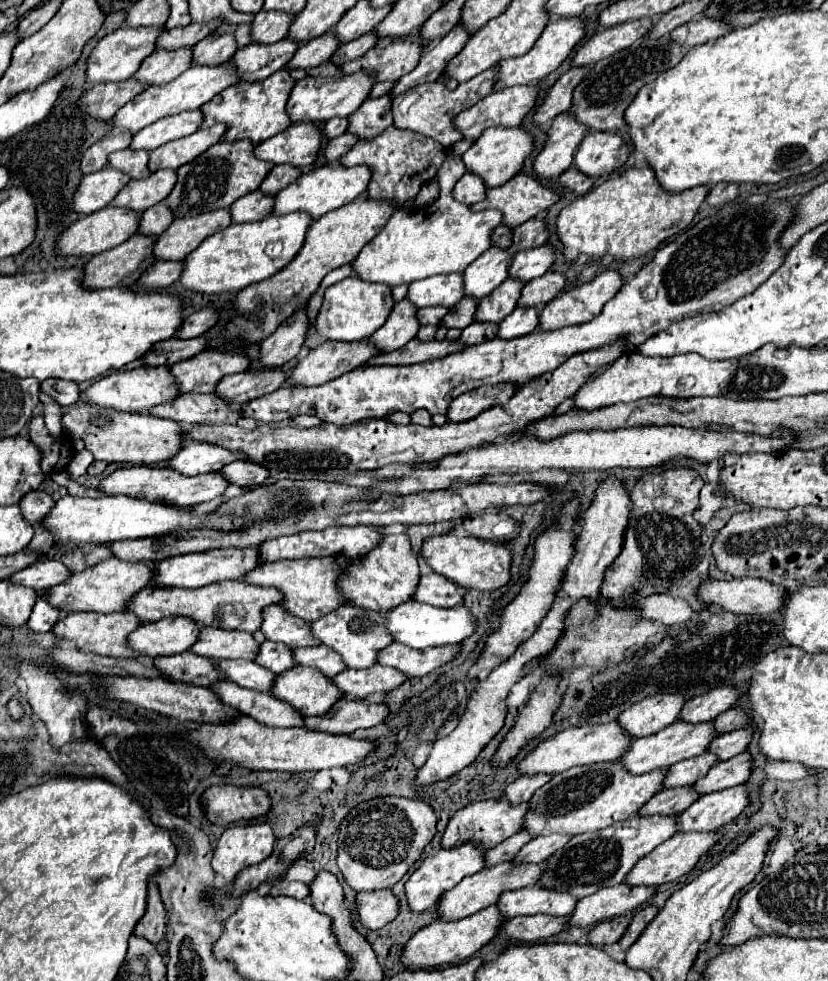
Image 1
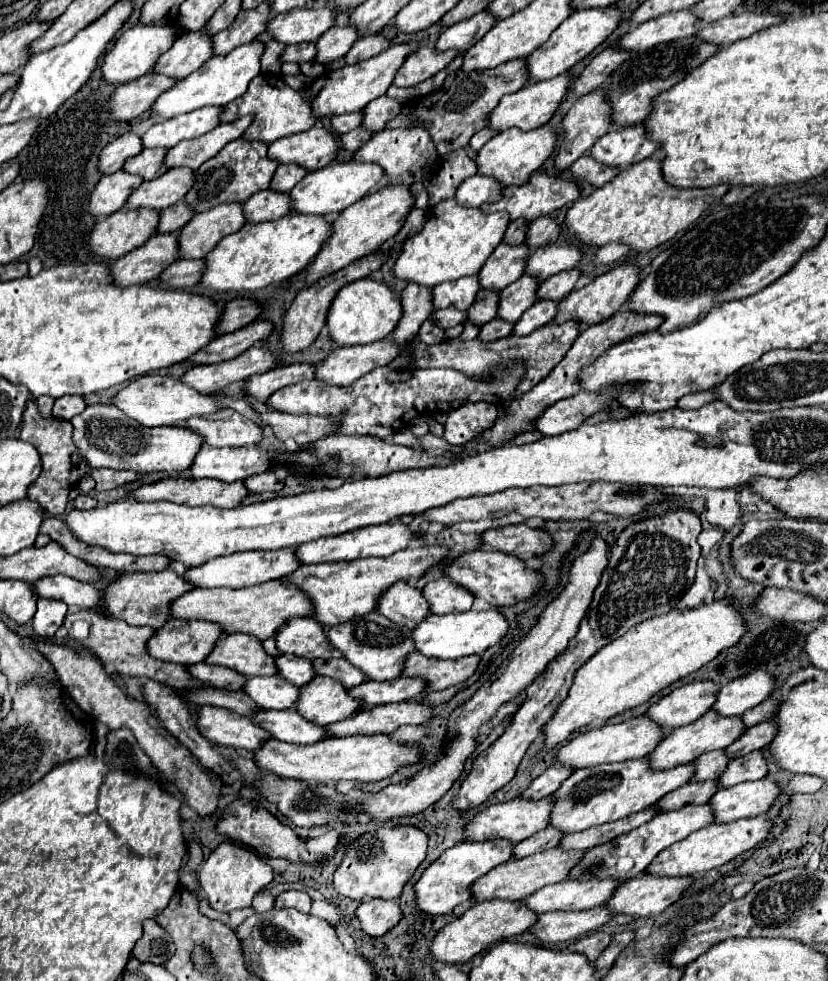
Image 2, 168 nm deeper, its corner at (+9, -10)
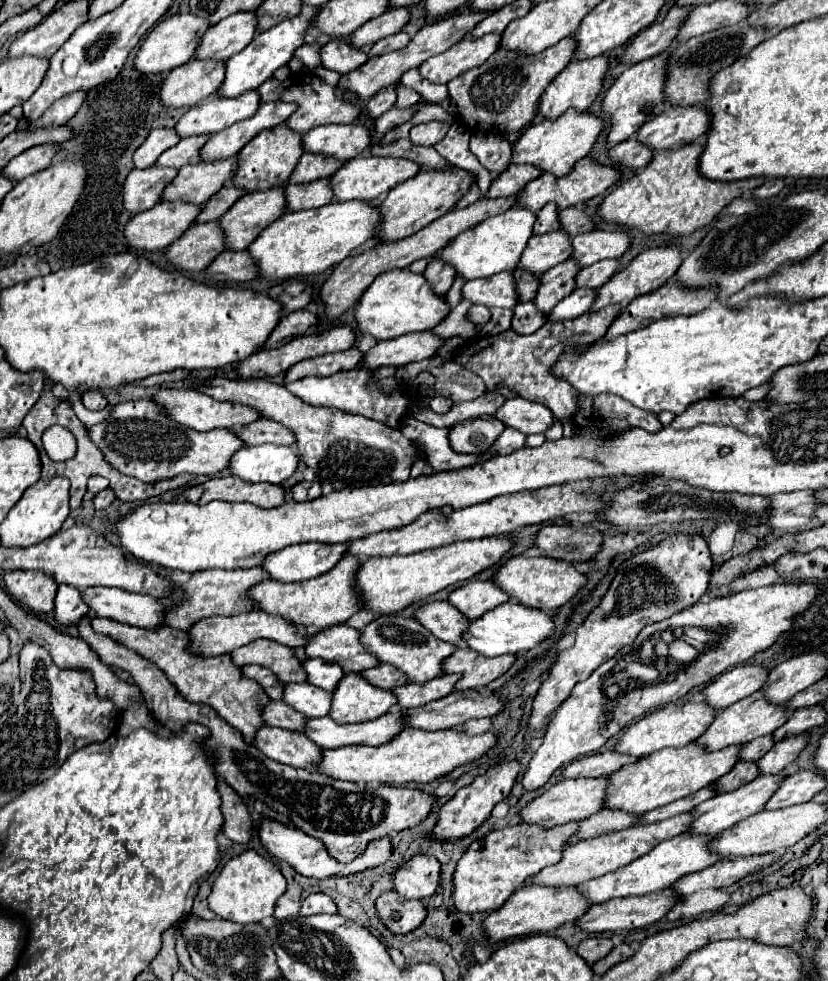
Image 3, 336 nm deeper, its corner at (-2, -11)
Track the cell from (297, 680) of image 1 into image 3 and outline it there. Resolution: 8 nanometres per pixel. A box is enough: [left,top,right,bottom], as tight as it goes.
[328,674,394,724]

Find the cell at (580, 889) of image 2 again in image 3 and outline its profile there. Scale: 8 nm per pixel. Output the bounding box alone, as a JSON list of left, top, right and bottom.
[578,834,720,904]

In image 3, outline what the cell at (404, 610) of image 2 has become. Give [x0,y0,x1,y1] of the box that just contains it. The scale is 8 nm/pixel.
[414,600,470,646]

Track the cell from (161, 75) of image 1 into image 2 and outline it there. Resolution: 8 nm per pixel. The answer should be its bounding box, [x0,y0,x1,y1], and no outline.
[153,31,211,79]

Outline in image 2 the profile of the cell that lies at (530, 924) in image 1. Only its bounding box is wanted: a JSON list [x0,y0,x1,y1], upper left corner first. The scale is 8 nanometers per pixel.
[531,907,613,943]

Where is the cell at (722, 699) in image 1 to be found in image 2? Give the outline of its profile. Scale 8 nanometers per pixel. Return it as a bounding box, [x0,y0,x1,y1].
[713,671,775,715]

